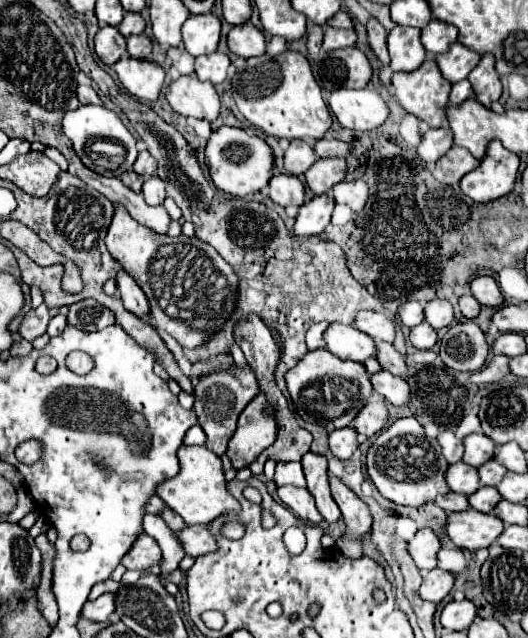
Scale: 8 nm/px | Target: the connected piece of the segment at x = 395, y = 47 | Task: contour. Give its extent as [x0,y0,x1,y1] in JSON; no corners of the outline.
[388,25,426,71]

